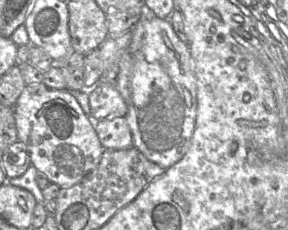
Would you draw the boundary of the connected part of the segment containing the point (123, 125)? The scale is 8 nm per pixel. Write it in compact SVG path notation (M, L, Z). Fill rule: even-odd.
M125 117L94 122L96 133L105 150L124 150L133 147L132 133Z

